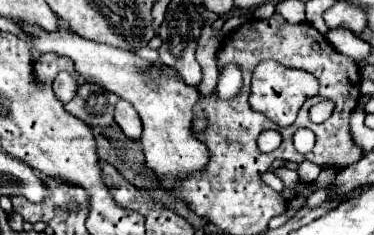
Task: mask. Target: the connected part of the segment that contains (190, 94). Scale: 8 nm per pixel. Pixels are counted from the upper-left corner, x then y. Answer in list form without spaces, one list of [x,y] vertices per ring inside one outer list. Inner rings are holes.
[[[16,23],[28,37],[34,39],[34,47],[38,53],[56,53],[72,59],[74,69],[86,81],[100,85],[102,89],[116,93],[118,97],[132,103],[142,119],[142,149],[146,155],[146,165],[156,171],[166,185],[174,185],[190,173],[196,173],[208,163],[208,149],[200,143],[192,133],[192,109],[198,101],[196,87],[186,85],[184,81],[168,75],[148,77],[142,71],[152,69],[156,63],[138,57],[136,53],[122,51],[110,45],[102,45],[90,39],[84,39],[72,33],[68,27],[60,27],[56,31],[46,31],[40,25]]]

